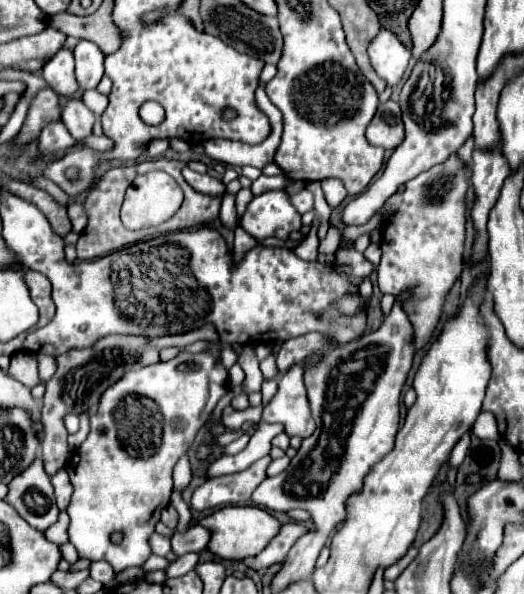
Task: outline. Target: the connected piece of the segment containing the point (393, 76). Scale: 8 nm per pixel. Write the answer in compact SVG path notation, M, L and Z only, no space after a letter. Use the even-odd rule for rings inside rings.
M382 30L382 34L374 38L374 44L370 44L368 54L374 70L382 80L386 80L388 88L400 82L412 56L412 52L390 30Z

